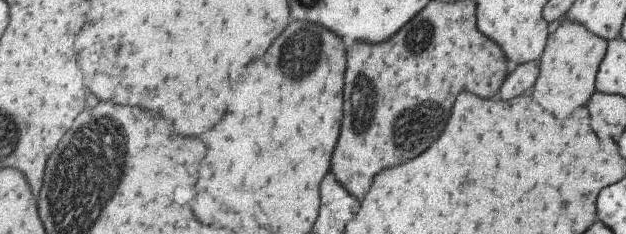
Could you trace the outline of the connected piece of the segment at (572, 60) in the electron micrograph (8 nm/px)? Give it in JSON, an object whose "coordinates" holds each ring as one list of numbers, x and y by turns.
{"coordinates":[[559,20,554,32,548,34,541,52,540,72,532,88,532,100,556,120,568,118,576,108,584,106,595,88,598,65,606,52,608,41,588,32,582,24,572,20]]}

